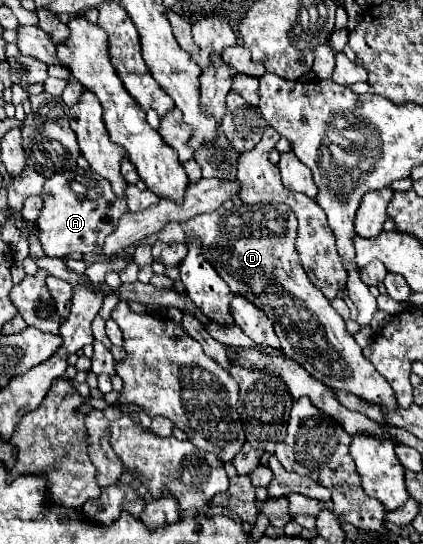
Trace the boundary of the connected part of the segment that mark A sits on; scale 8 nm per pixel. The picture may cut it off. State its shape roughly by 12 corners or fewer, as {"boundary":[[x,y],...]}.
{"boundary":[[81,170],[41,192],[43,252],[99,254],[127,212],[111,186]]}

